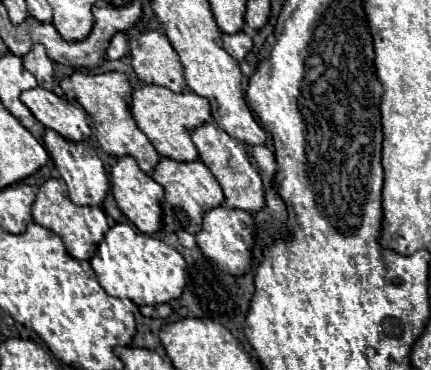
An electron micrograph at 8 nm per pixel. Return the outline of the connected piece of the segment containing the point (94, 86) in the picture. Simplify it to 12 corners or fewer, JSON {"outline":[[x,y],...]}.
{"outline":[[74,72],[60,88],[92,118],[100,148],[150,174],[160,156],[130,112],[122,72]]}

